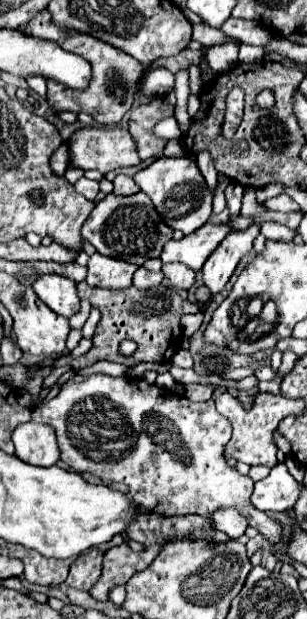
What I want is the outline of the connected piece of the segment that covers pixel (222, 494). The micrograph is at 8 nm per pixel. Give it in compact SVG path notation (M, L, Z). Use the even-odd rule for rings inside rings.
M105 374L75 376L65 382L57 398L47 400L33 410L33 422L49 424L57 432L57 442L61 450L61 460L75 472L91 472L103 482L123 482L129 486L129 500L145 512L157 512L161 516L173 514L199 514L209 516L221 506L239 506L249 524L257 528L271 544L273 554L287 556L289 538L283 536L281 524L267 516L265 512L249 506L249 497L254 489L254 481L249 476L231 468L223 456L225 446L231 438L231 422L215 410L215 402L191 402L185 396L147 384L141 378L113 378Z

